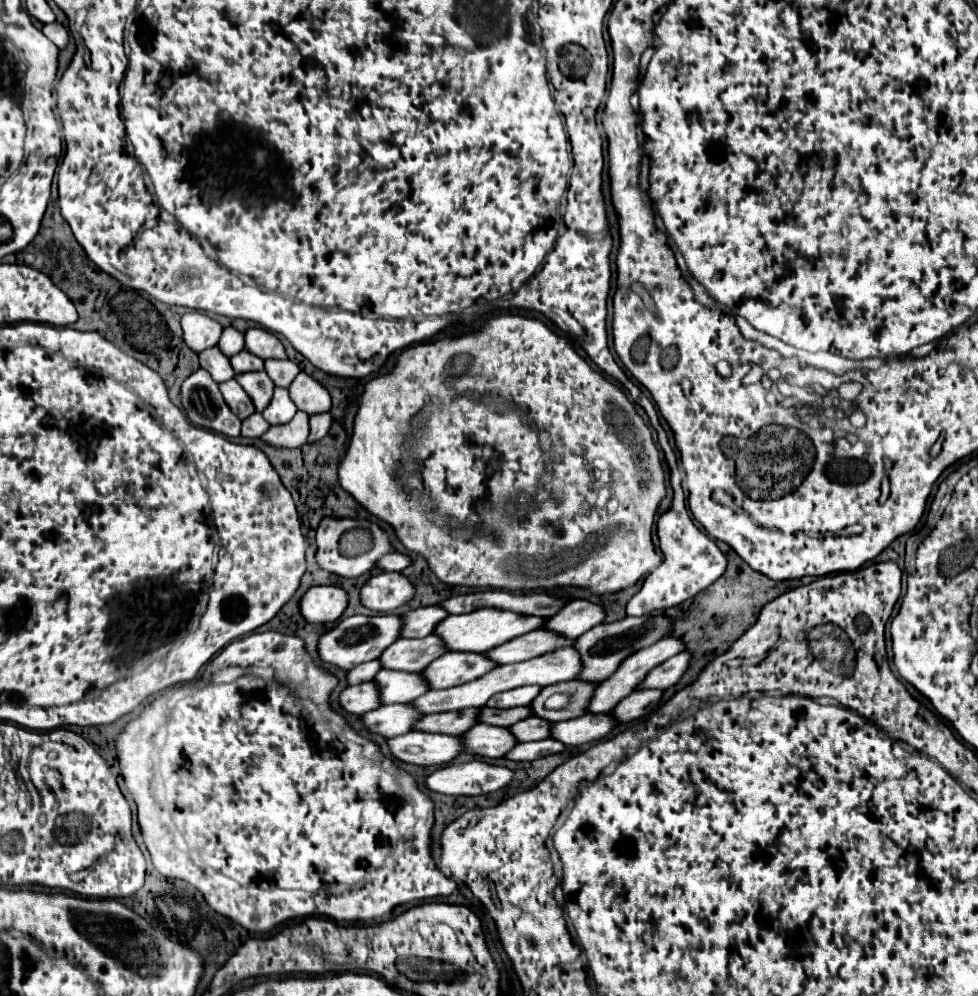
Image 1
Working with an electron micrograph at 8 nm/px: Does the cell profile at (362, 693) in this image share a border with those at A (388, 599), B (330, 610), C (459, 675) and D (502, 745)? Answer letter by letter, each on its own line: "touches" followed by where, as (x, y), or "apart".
A: apart
B: apart
C: apart
D: apart

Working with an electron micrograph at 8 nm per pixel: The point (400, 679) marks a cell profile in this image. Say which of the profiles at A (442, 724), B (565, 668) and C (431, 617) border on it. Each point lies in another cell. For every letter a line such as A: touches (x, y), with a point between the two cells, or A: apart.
A: apart
B: touches (420, 696)
C: apart

